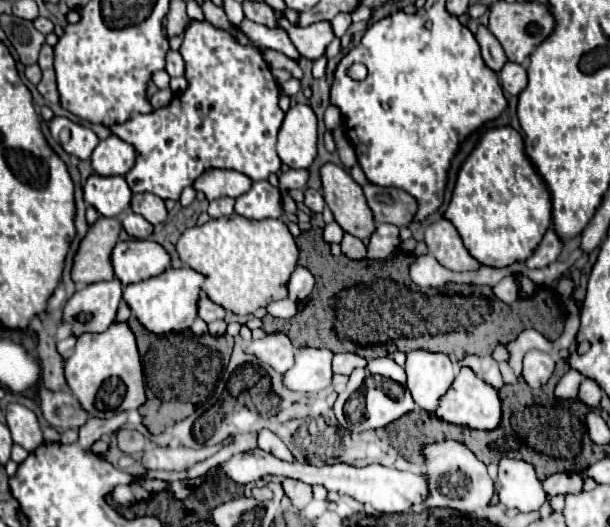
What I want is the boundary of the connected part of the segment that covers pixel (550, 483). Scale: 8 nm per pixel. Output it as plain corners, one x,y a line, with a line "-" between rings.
555,473
543,479
543,489
549,495
557,493
579,493
583,487
583,481
577,473

